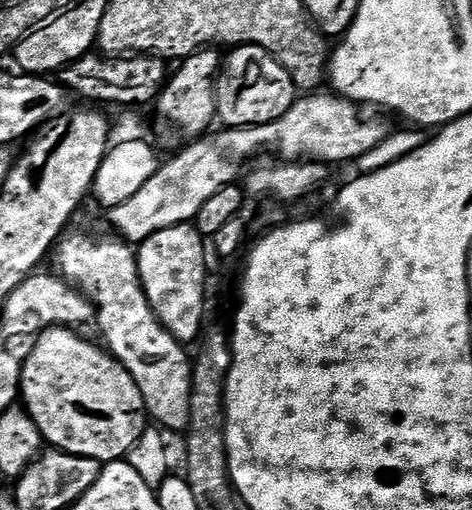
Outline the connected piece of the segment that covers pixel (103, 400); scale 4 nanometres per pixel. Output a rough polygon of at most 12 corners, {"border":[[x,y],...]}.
{"border":[[62,326],[37,333],[20,403],[56,451],[128,457],[135,378]]}

